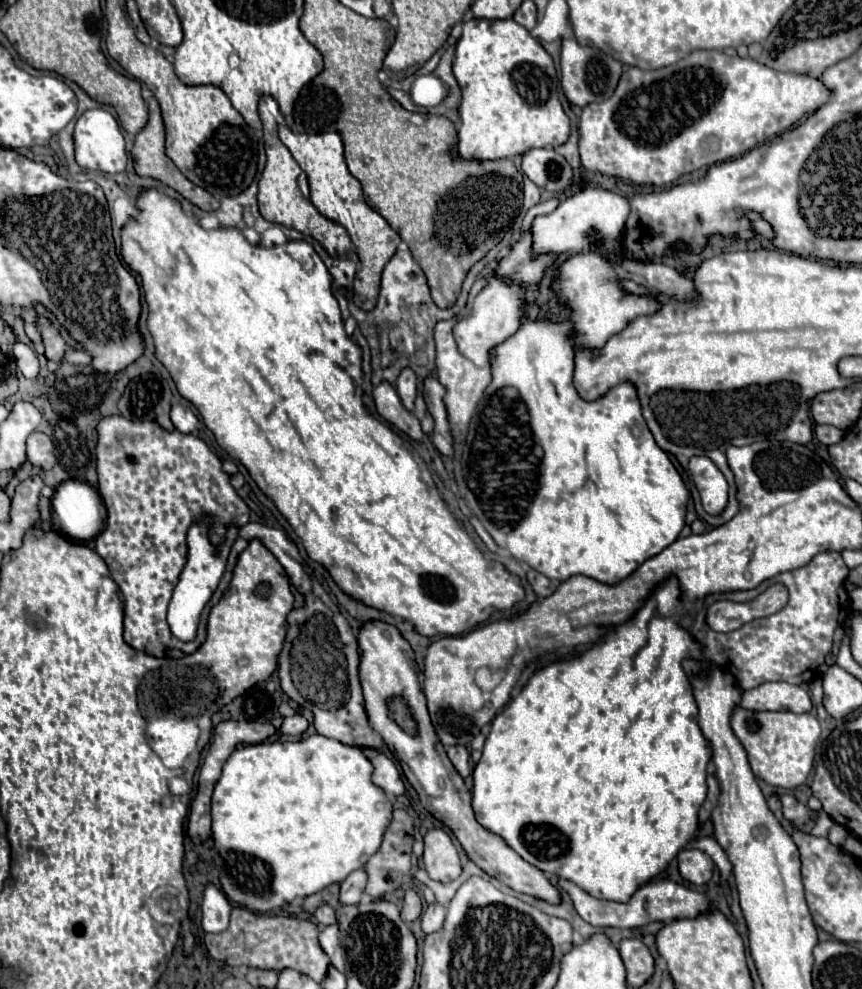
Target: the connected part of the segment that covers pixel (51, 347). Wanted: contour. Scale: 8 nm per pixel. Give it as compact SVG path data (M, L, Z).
M40 319L38 331L42 333L46 358L51 361L56 361L56 363L60 363L64 351L68 349L68 345L64 343L64 339L62 339L62 337L58 335L58 331L56 331L50 323L46 323L44 319Z

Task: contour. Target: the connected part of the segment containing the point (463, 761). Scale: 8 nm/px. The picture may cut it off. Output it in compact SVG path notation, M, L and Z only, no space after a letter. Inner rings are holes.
M464 745L448 747L448 757L450 757L452 765L458 769L458 773L462 777L468 777L472 773L472 767L470 767L470 751Z

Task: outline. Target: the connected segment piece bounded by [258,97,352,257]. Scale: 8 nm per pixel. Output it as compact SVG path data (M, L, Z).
M262 97L260 99L260 119L264 125L264 143L266 152L266 165L258 183L258 207L260 213L266 221L270 223L280 223L284 227L296 229L308 237L314 237L332 257L344 257L348 253L348 249L352 247L352 241L346 233L346 229L342 225L332 223L330 219L322 217L316 207L310 203L310 191L308 191L308 179L306 173L300 169L300 165L294 161L294 157L290 155L288 147L278 139L278 123L276 123L276 115L278 105L272 97Z

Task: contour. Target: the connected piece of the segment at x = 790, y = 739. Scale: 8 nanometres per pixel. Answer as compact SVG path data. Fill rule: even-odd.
M738 705L732 711L730 725L748 753L748 763L756 779L782 789L796 789L808 779L814 765L814 749L820 737L820 723L814 715L796 715L790 711L750 711Z

